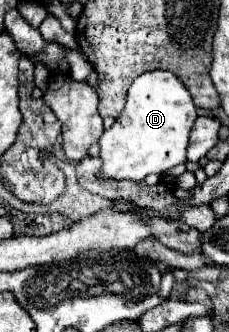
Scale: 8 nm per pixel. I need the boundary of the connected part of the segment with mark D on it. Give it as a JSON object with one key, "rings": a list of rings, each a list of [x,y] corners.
{"rings":[[[149,70],[135,78],[135,82],[129,88],[127,104],[121,112],[121,116],[115,120],[115,124],[103,132],[99,146],[101,146],[101,160],[103,170],[101,176],[115,178],[115,180],[137,180],[141,182],[147,174],[163,174],[165,170],[183,164],[187,160],[187,144],[189,144],[189,132],[197,120],[197,106],[185,88],[185,84],[167,70]]]}

